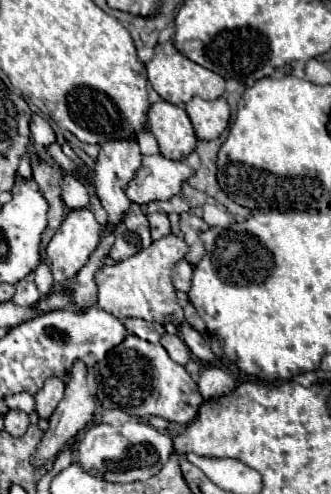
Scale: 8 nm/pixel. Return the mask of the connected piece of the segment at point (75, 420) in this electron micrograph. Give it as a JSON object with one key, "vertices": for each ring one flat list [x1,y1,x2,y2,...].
{"vertices":[[77,361,77,363,73,365,71,373,69,373,65,397,63,397,63,401,59,403,59,409,55,409,53,417,49,419,49,429,47,429,47,433,43,435,43,439,41,439,41,443,39,443,37,451,35,451,35,455,31,457,31,463,33,463,33,465,41,467,41,465,47,463,47,459,53,459,53,457,63,449,63,445,65,445,69,439,77,437,81,431,85,431,85,427,87,427,89,421,93,419,95,401,93,401,91,393,89,393,89,387,87,387,87,379,85,379,85,377,87,377,85,365,83,365,81,361]]}

